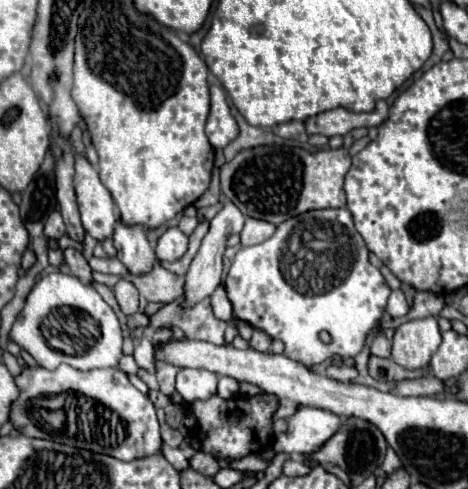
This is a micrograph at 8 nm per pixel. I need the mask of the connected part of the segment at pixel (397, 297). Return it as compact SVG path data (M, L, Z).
M392 290L390 298L388 298L388 304L386 304L386 312L392 316L392 318L400 318L400 316L406 316L408 314L408 302L402 294L402 290Z

